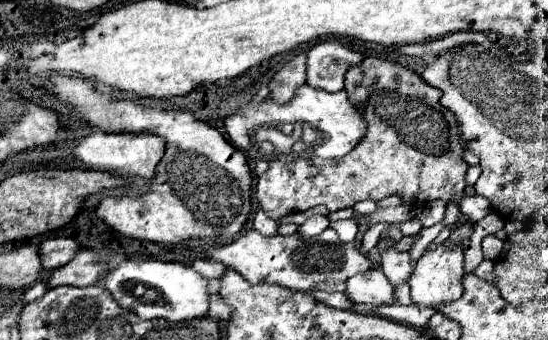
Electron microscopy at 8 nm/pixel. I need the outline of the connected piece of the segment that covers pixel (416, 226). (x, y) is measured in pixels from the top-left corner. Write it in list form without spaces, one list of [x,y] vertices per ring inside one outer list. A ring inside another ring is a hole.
[[[413,217],[413,219],[405,221],[405,223],[399,223],[397,227],[403,231],[403,235],[417,235],[423,229],[423,225],[421,225],[421,221],[417,217]]]

